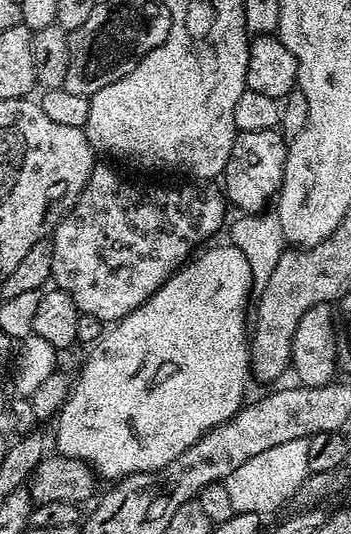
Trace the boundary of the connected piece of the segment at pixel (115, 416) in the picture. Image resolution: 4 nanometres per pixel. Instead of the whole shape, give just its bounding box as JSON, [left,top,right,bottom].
[55,242,255,482]

